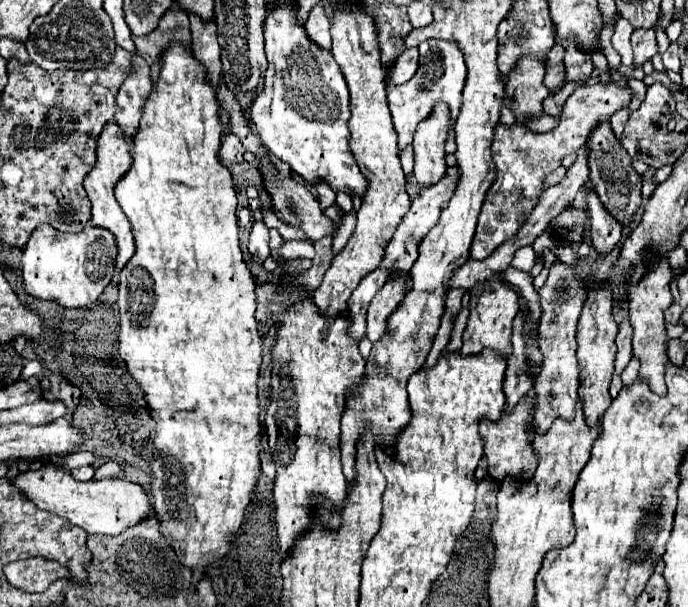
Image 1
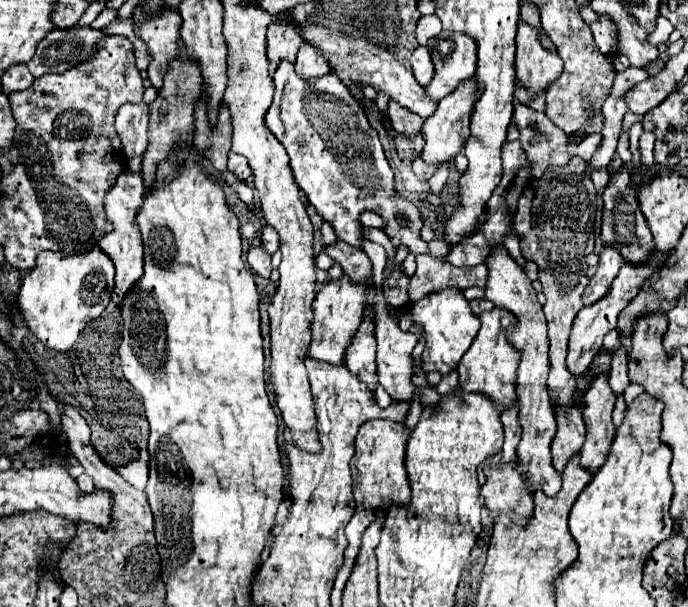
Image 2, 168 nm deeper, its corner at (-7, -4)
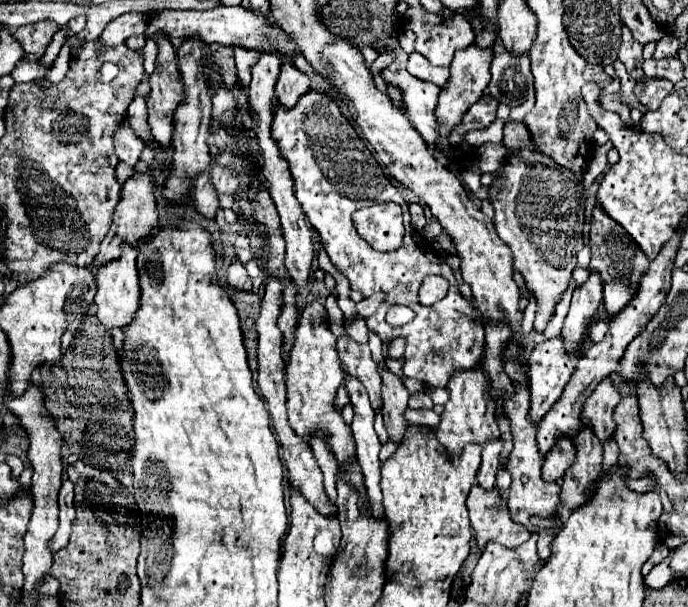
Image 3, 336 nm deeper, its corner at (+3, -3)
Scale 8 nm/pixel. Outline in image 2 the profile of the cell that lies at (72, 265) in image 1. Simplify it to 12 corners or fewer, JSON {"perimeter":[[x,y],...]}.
{"perimeter":[[98,246],[44,250],[18,306],[30,330],[66,352],[114,292]]}

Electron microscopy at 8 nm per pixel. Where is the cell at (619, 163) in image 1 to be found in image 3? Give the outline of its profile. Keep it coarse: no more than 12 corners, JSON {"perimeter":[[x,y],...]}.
{"perimeter":[[602,209],[590,223],[588,271],[600,273],[604,311],[636,295],[650,259]]}

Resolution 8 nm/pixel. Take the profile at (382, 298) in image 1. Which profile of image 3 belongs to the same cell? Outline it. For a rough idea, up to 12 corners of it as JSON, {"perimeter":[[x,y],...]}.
{"perimeter":[[384,367],[382,417],[390,441],[400,445],[410,423],[406,387]]}

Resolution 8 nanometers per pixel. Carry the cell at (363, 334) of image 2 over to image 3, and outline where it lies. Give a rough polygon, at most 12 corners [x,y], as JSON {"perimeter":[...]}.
{"perimeter":[[346,377],[370,513],[382,519],[380,441],[364,385]]}

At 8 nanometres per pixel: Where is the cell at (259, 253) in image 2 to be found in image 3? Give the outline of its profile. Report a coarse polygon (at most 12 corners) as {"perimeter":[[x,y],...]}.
{"perimeter":[[244,265],[228,267],[226,287],[252,291],[252,279]]}

